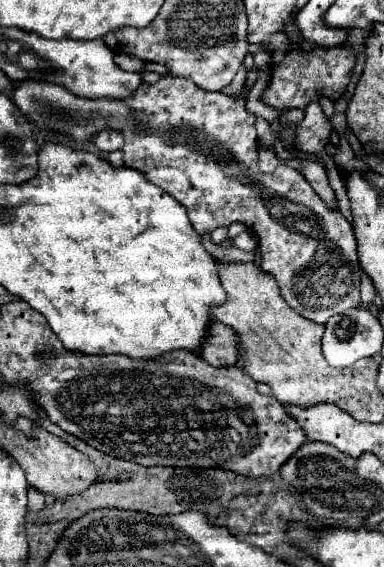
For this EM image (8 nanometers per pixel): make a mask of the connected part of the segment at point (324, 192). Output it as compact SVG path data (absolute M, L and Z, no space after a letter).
M301 159L303 163L303 175L307 177L307 181L311 183L311 187L317 191L317 195L323 199L323 203L333 209L333 211L339 211L337 207L337 199L335 199L335 191L331 189L329 181L327 181L327 173L325 169L317 163L317 161L311 161L311 159Z

